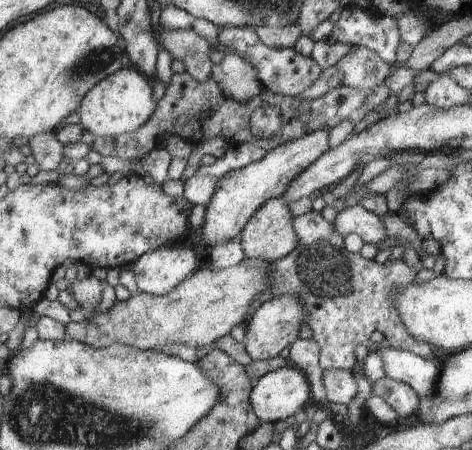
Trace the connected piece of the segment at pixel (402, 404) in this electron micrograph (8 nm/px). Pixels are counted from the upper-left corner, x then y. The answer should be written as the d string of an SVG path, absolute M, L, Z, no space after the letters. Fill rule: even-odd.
M388 376L371 382L373 396L380 396L400 418L418 414L420 396L408 383L397 381Z

